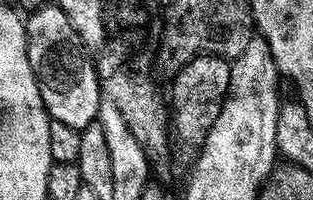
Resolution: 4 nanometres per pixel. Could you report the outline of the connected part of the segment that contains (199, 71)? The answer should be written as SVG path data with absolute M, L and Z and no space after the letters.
M197 55L173 76L172 135L177 142L179 139L186 147L201 148L216 117L220 117L220 109L230 88L230 69L231 64L218 55Z

